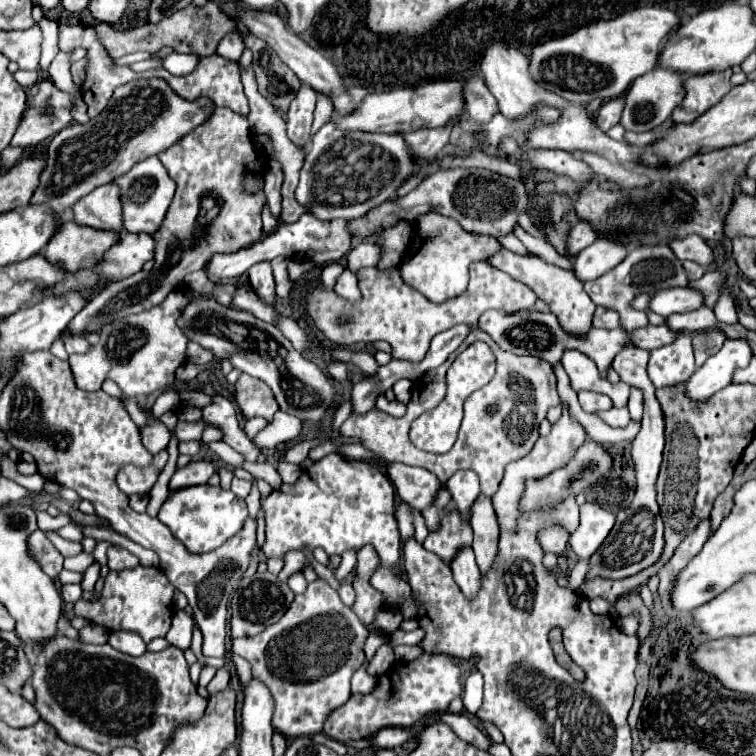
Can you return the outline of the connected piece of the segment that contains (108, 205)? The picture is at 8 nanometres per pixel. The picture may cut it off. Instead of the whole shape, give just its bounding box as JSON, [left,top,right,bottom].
[73,184,121,230]

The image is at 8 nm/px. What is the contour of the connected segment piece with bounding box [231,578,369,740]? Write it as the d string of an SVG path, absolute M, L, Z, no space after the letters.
M317 578L309 584L307 592L301 594L301 610L299 610L299 596L295 596L291 608L285 612L285 616L267 626L257 636L237 638L233 640L233 654L239 654L251 664L253 676L257 680L263 680L267 688L271 690L271 696L275 700L275 712L273 712L273 728L281 732L283 736L299 738L299 736L313 736L323 730L323 722L328 718L331 710L341 706L349 696L349 680L353 672L363 664L363 642L367 638L369 630L361 624L361 620L355 616L355 612L341 602L337 592L323 580Z

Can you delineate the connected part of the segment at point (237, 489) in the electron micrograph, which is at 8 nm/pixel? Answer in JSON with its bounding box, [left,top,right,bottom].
[231,478,251,498]

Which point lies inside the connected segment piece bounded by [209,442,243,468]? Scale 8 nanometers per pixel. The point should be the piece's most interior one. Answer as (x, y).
(231, 458)

